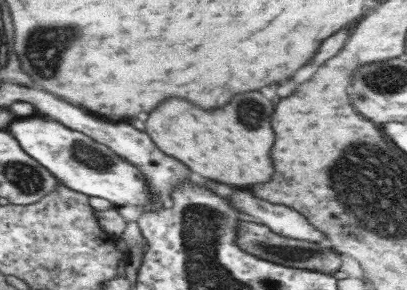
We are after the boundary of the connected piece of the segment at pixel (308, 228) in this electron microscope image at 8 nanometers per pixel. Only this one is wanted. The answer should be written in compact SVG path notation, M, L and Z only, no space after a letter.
M236 188L233 194L226 197L226 200L244 213L247 220L266 225L278 235L300 241L325 242L322 232L314 229L304 215L290 207L258 200L258 197L243 188Z

